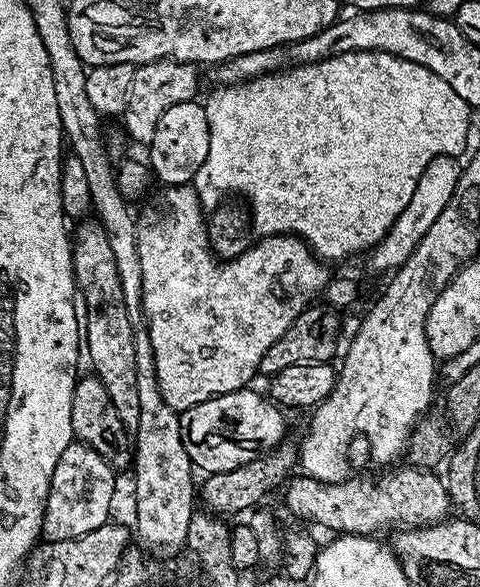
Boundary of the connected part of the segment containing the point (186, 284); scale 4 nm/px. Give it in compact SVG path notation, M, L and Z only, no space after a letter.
M163 185L161 189L162 191L159 194L151 193L145 199L145 202L147 201L146 207L140 212L137 211L135 240L139 250L141 279L143 281L143 316L146 320L148 336L151 337L160 394L172 409L181 412L200 404L204 400L212 400L221 394L236 392L249 387L251 385L250 377L259 373L258 365L260 360L264 360L264 352L268 352L268 348L272 348L272 344L276 344L276 340L280 340L280 336L284 336L284 332L288 332L288 328L297 320L298 315L323 293L327 283L332 278L332 274L326 271L327 263L319 258L301 238L295 238L292 234L273 234L271 238L259 237L258 243L255 246L254 243L247 245L246 250L240 256L222 261L215 256L210 238L206 234L208 218L202 209L202 202L198 199L198 194L193 185Z

